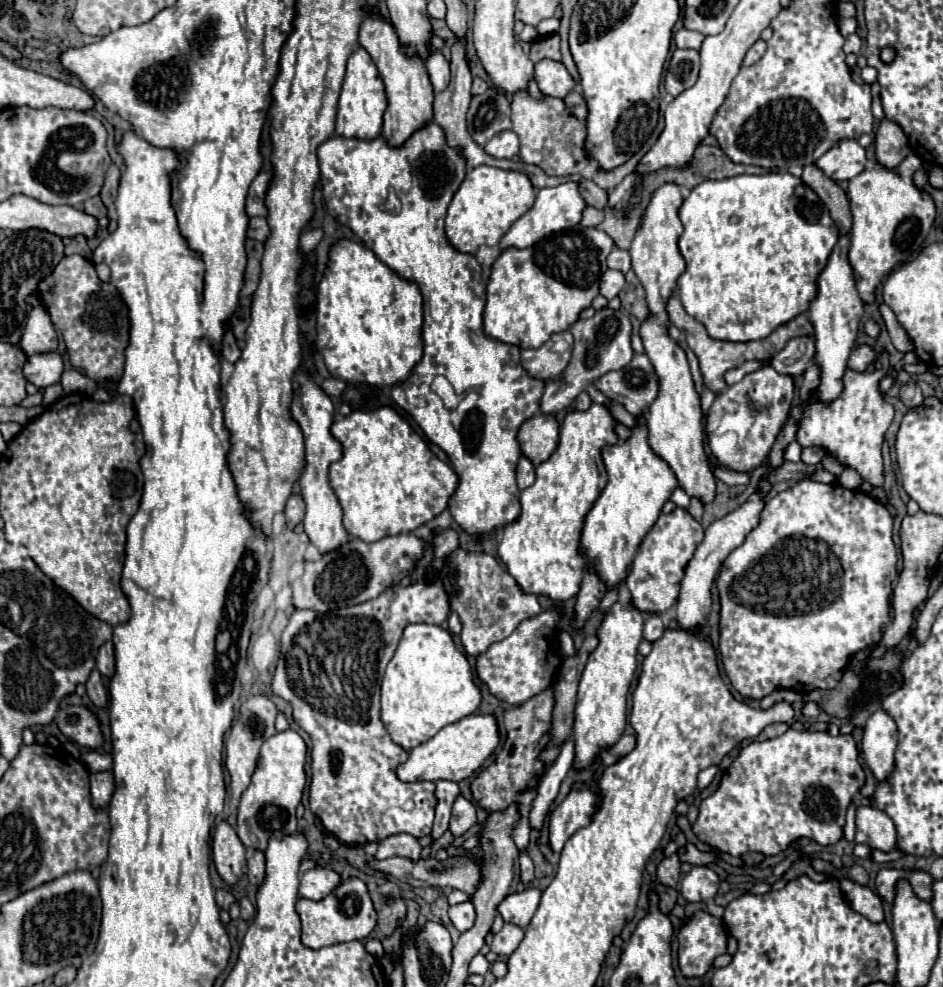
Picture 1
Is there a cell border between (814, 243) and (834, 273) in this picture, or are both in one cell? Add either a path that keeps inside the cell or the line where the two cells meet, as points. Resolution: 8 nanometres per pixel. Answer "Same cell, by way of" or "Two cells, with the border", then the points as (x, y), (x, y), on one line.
Two cells, with the border (805, 313), (810, 303), (816, 298), (818, 277), (826, 268), (839, 236)

